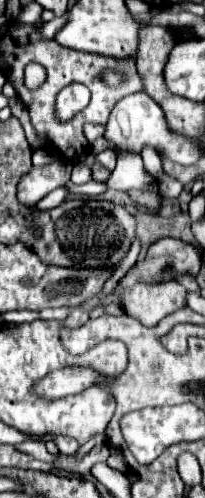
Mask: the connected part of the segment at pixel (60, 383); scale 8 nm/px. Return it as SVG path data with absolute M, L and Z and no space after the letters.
M64 368L42 378L38 382L38 394L46 398L62 398L68 394L78 394L94 382L98 382L96 372L90 372L86 368Z

